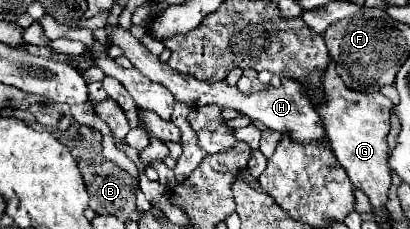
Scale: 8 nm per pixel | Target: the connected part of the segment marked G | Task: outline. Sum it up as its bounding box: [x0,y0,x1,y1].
[316,67,394,207]

